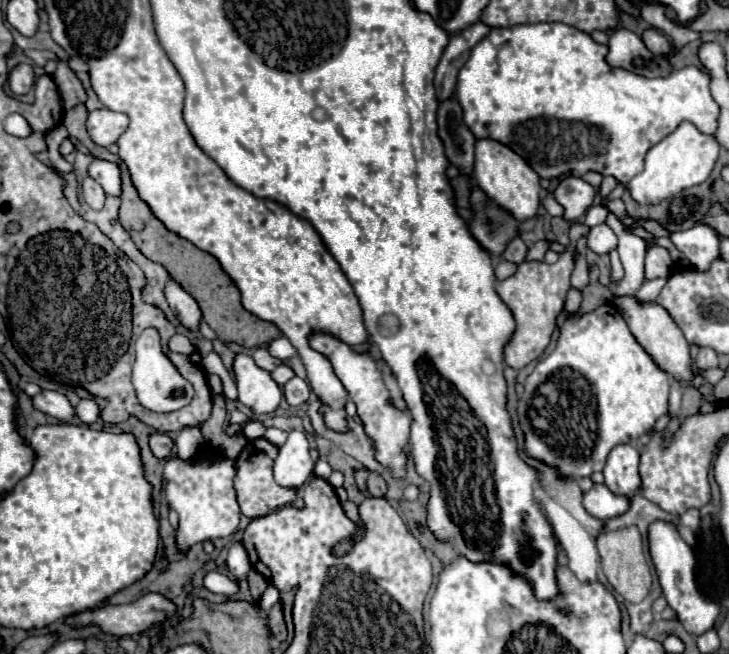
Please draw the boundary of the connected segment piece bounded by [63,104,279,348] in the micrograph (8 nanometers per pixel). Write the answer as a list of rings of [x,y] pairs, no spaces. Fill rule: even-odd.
[[[77,104],[73,108],[69,108],[65,112],[65,118],[63,118],[63,126],[67,128],[69,136],[75,136],[83,146],[87,146],[87,150],[95,156],[95,158],[103,158],[103,160],[113,160],[119,170],[121,170],[121,208],[119,208],[119,222],[121,226],[129,232],[129,236],[133,238],[133,242],[137,244],[137,248],[141,250],[143,256],[147,256],[149,260],[161,264],[169,274],[171,278],[181,284],[181,288],[185,292],[189,292],[201,312],[203,312],[203,320],[209,324],[209,328],[219,336],[219,340],[223,342],[235,342],[235,344],[241,344],[245,348],[259,348],[259,346],[265,346],[269,344],[271,340],[275,340],[279,336],[279,330],[275,324],[271,322],[265,322],[265,320],[259,320],[257,316],[253,316],[251,312],[247,312],[243,306],[241,306],[241,300],[239,300],[239,290],[237,286],[233,284],[233,280],[223,272],[219,270],[219,262],[215,256],[211,256],[209,252],[203,252],[199,250],[197,246],[193,246],[189,240],[177,236],[175,232],[169,232],[155,216],[153,212],[149,210],[149,206],[139,198],[137,190],[133,188],[131,184],[131,178],[129,178],[129,172],[127,172],[127,166],[123,164],[123,160],[115,154],[111,154],[107,148],[103,146],[97,146],[89,134],[87,134],[87,128],[85,128],[85,120],[87,120],[87,108],[85,104]]]

